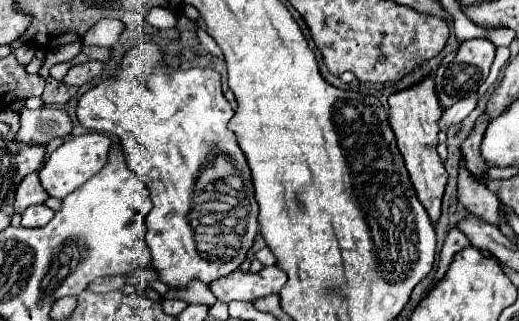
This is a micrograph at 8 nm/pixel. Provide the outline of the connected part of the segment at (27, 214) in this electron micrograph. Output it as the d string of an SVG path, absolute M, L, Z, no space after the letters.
M31 205L31 207L27 207L27 211L23 211L21 225L23 227L31 227L31 229L33 227L45 227L51 221L53 215L55 213L45 205Z

